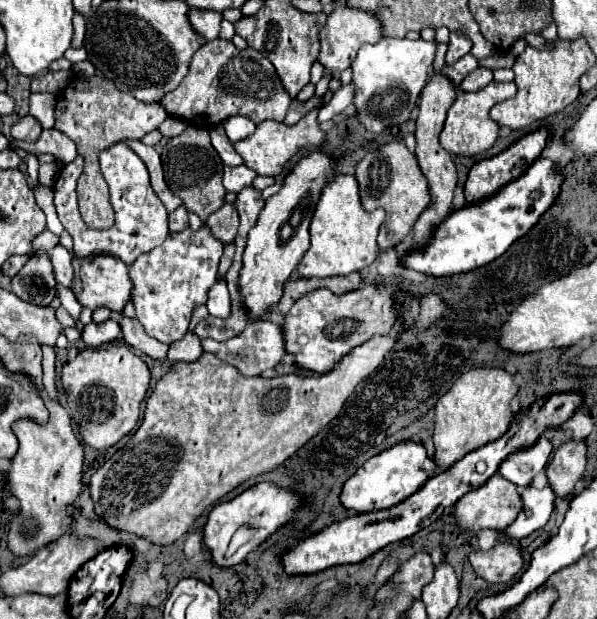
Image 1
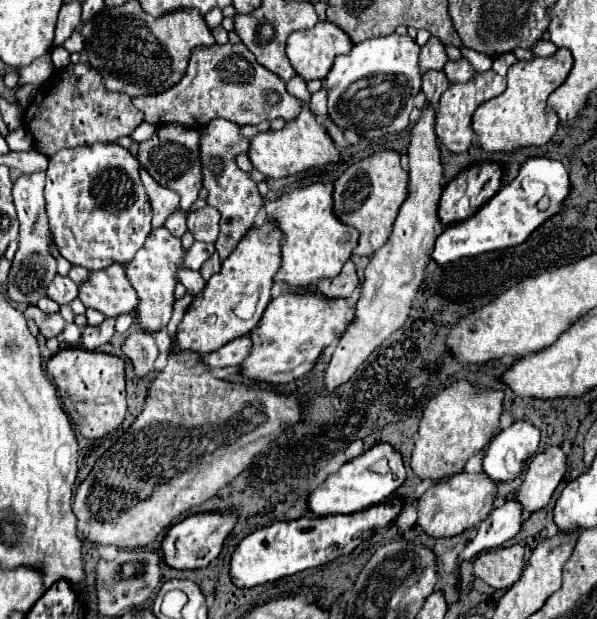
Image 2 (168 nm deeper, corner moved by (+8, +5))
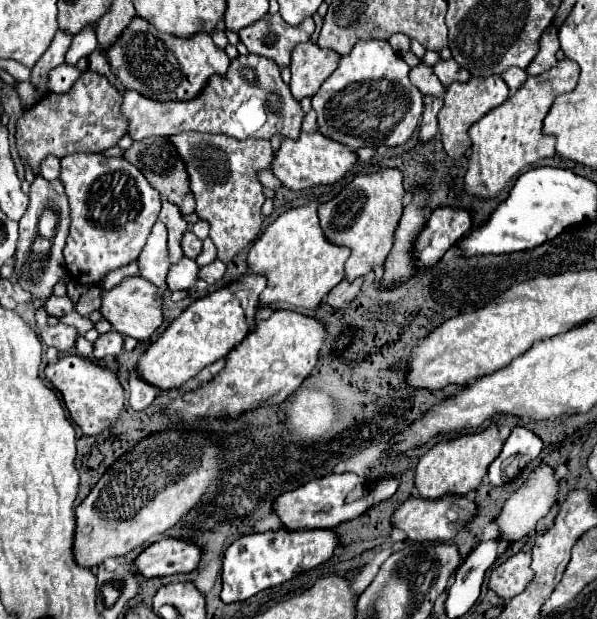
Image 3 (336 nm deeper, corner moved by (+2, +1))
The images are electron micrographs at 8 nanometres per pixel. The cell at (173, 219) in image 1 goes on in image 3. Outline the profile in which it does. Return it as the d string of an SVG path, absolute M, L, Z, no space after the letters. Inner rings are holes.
M185 231L183 239L181 239L181 247L183 247L185 255L191 255L195 259L201 251L201 239L193 231Z

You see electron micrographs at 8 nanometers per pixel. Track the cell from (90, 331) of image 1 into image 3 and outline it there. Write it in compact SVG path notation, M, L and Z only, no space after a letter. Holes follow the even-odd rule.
M111 329L109 333L99 335L99 339L97 339L93 345L95 345L93 357L97 357L97 359L115 357L115 355L119 355L121 349L123 349L123 335L119 335L115 329Z

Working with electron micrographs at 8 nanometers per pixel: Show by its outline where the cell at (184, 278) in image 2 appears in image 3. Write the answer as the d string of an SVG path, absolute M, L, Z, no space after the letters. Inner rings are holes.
M183 255L181 261L177 265L173 265L167 275L167 285L171 291L191 289L191 287L195 287L197 281L199 281L199 267L197 267L195 259L191 259L187 255Z

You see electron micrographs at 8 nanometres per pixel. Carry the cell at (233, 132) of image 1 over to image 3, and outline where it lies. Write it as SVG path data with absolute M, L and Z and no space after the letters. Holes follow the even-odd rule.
M177 133L169 137L187 165L191 191L197 201L195 213L211 223L211 239L217 247L217 259L229 263L241 249L249 247L263 225L261 205L265 201L263 187L257 179L259 169L267 169L273 159L273 149L267 139L233 139L213 133Z

